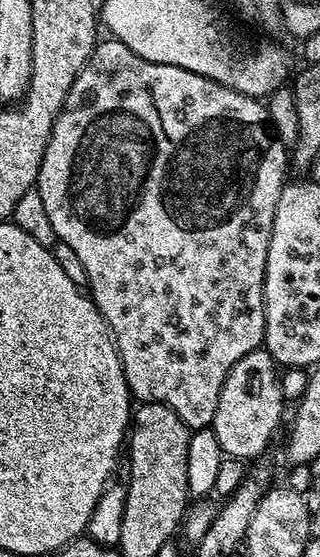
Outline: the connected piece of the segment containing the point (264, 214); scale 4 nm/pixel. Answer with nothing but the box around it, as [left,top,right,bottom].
[35,38,290,430]

